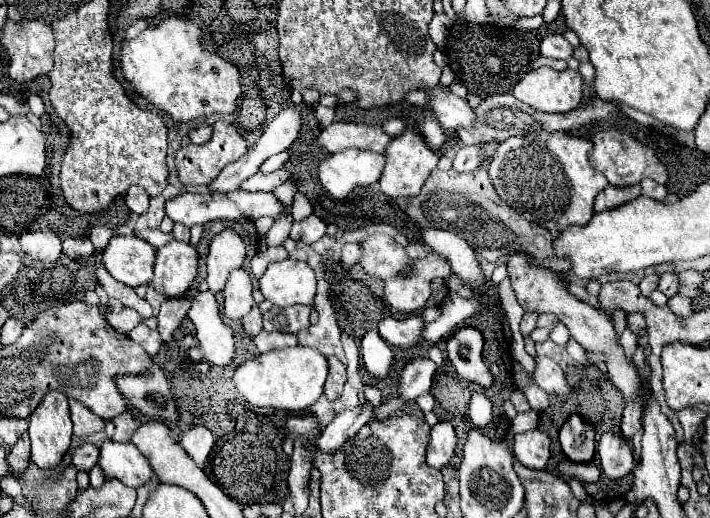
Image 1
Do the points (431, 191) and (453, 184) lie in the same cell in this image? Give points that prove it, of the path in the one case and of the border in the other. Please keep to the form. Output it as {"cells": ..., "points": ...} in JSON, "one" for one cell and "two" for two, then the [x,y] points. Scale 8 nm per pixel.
{"cells":"one","points":[[441,185]]}

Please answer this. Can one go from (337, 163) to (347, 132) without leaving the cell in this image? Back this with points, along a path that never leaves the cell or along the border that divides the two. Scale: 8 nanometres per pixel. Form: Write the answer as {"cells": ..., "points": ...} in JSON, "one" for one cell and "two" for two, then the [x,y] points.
{"cells":"two","points":[[331,153],[343,152],[344,150],[348,150],[348,148],[361,148],[379,151],[379,153],[385,153]]}

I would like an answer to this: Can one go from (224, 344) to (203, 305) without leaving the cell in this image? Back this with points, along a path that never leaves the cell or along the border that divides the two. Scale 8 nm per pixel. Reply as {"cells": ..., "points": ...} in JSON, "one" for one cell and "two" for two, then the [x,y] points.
{"cells":"one","points":[[209,325]]}

